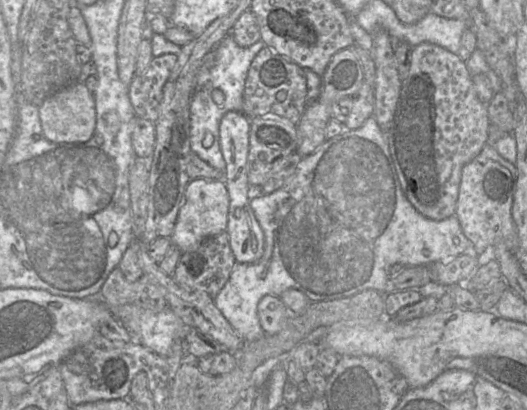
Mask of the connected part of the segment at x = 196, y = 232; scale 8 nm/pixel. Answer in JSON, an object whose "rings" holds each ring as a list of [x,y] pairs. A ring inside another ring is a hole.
{"rings":[[[192,179],[188,183],[178,213],[171,243],[182,252],[194,250],[205,239],[226,231],[229,197],[223,179]]]}

